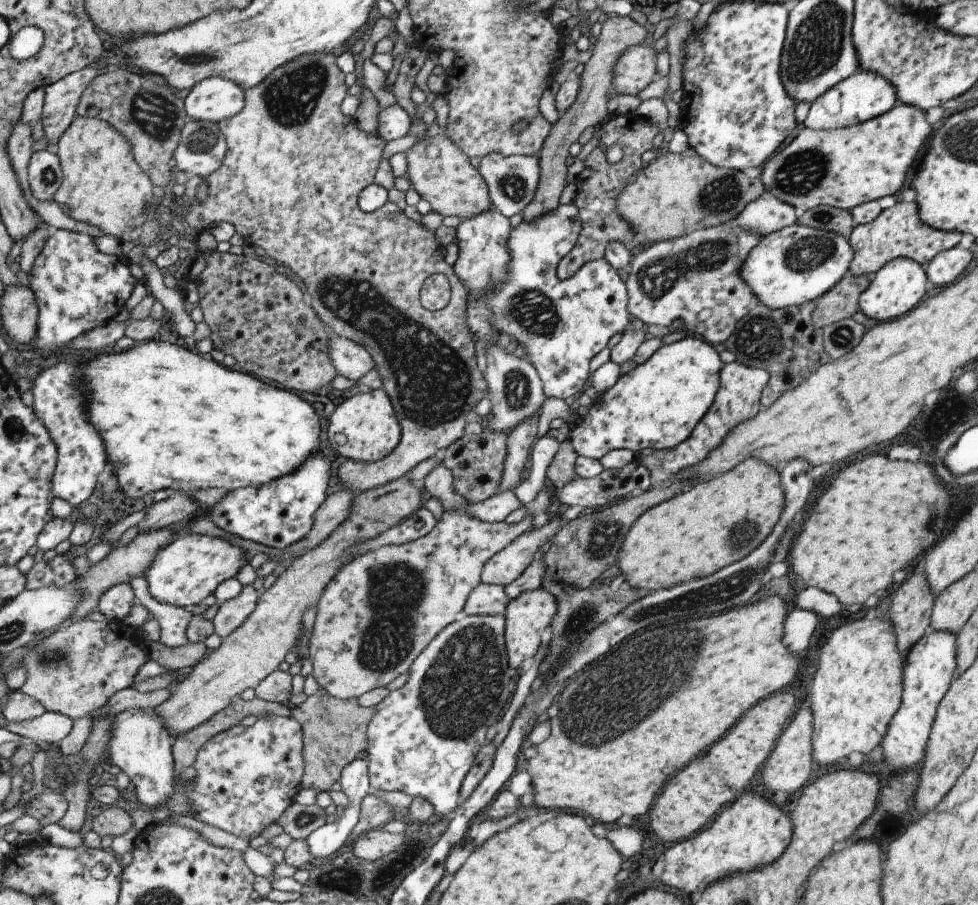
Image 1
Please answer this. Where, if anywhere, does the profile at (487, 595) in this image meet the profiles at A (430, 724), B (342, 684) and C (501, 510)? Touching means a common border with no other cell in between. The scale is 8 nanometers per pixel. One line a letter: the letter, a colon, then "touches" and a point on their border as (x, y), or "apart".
A: touches (482, 613)
B: touches (466, 597)
C: apart

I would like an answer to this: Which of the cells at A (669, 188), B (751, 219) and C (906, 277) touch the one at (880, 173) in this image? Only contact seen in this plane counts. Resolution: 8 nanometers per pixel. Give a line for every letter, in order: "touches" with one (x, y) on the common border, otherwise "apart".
A: touches (761, 183)
B: touches (782, 201)
C: apart

